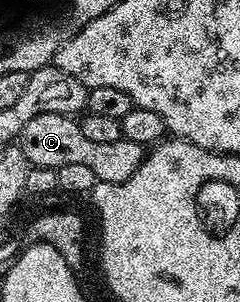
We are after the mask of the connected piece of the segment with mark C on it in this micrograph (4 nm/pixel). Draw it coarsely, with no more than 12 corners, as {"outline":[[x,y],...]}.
{"outline":[[73,116],[26,121],[18,146],[33,167],[86,165],[121,183],[146,148],[95,142]]}

